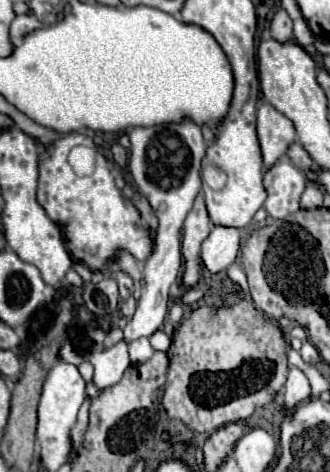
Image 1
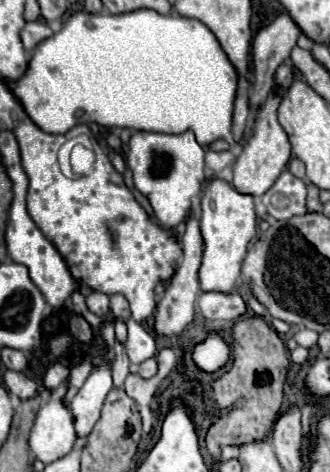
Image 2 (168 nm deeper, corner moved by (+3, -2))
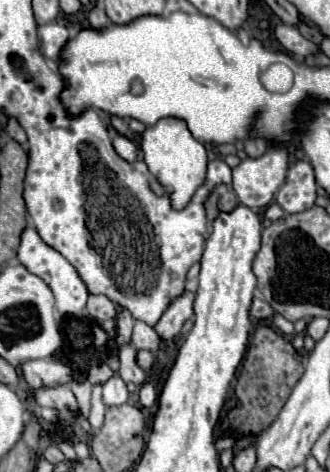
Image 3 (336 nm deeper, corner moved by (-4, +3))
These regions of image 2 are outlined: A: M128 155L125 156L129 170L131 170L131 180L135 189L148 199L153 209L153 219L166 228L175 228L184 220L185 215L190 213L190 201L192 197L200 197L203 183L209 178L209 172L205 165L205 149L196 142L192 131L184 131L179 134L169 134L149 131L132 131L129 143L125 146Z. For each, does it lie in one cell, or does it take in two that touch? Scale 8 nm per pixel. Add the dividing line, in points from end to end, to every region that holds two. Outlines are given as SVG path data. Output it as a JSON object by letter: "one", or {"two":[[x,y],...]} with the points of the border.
{"A":"one"}

